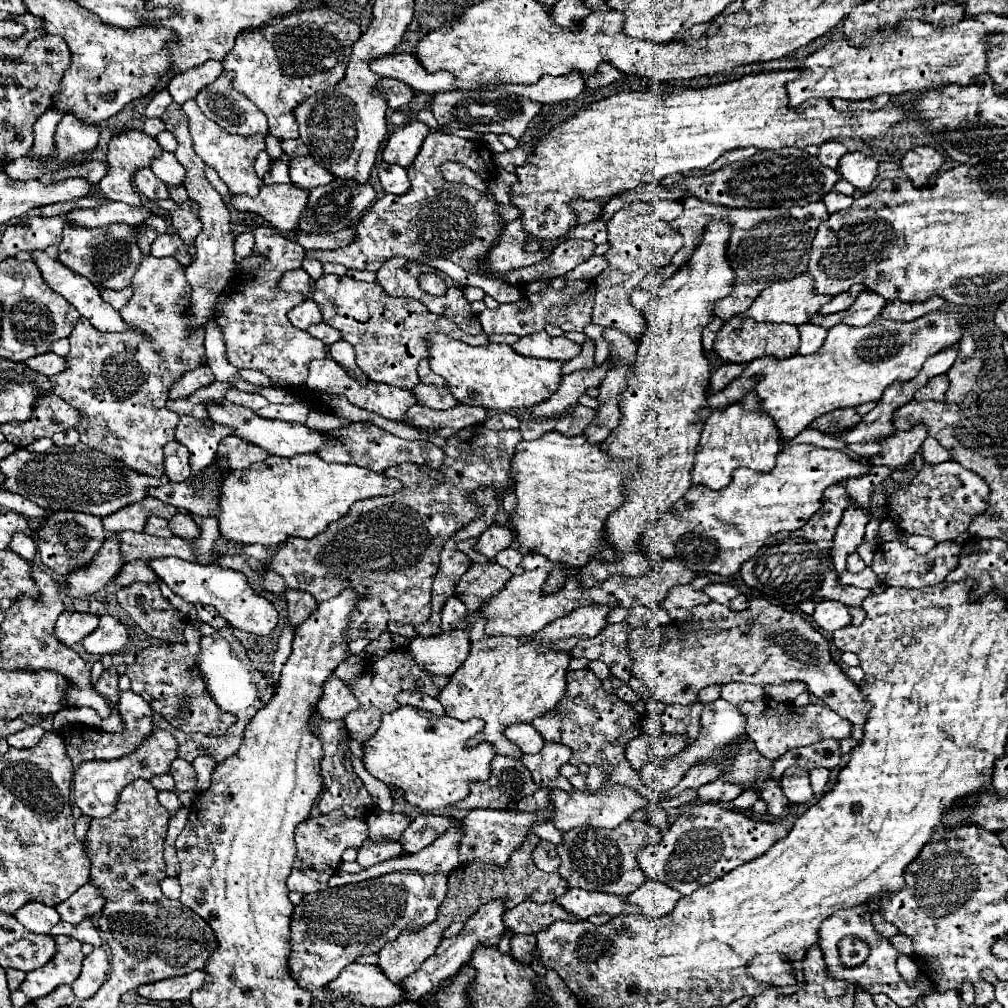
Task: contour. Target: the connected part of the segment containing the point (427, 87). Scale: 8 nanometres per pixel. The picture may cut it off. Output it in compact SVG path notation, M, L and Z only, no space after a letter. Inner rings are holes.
M392 54L380 60L374 60L370 68L384 78L396 78L408 84L414 92L424 94L438 94L438 92L452 92L458 90L454 86L454 74L440 70L440 72L426 72L424 66L412 54Z

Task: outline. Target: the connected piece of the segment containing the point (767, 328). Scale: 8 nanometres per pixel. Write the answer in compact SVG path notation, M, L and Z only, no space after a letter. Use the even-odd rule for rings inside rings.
M734 316L726 320L726 324L718 330L716 340L714 340L714 350L726 362L746 364L762 356L778 356L778 358L792 356L796 354L798 342L800 338L798 338L796 328L786 328L784 324L758 324L746 316Z

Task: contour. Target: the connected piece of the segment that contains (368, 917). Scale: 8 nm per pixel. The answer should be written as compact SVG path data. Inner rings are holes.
M390 872L374 880L306 894L304 900L294 908L292 922L290 922L292 952L288 958L288 970L292 978L300 988L306 988L306 990L322 988L328 982L332 982L348 964L356 962L358 956L378 952L386 942L396 940L400 930L404 928L418 930L420 926L430 924L436 918L438 906L446 896L446 882L448 882L448 876L442 876L442 874L424 876L418 872Z

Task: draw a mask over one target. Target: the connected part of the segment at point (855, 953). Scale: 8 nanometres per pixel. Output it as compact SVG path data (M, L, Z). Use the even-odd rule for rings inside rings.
M844 938L840 944L840 958L844 966L858 966L868 956L868 946L860 938Z

